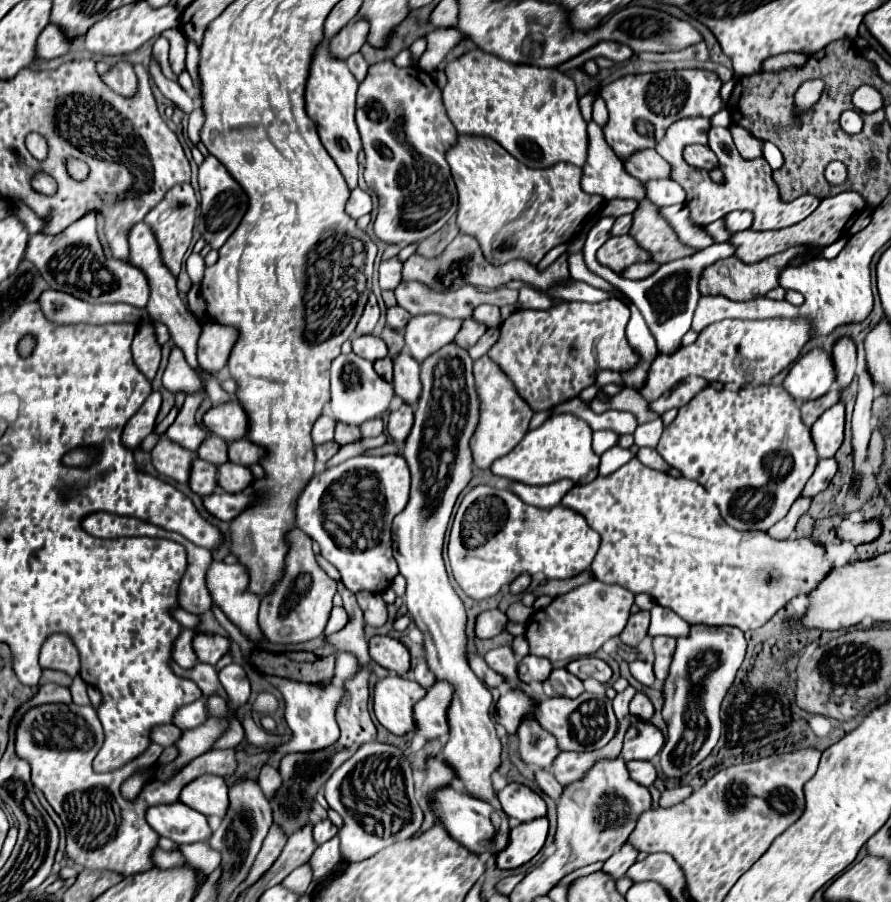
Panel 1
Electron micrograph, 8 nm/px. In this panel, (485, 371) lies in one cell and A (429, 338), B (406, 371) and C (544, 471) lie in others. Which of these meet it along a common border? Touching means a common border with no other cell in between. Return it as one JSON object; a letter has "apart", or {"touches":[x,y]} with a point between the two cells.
{"A":"apart","B":"apart","C":{"touches":[509,451]}}

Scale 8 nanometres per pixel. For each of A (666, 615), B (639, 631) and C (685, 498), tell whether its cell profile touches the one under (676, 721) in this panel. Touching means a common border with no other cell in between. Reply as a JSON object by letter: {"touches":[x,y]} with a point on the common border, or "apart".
{"A":{"touches":[685,633]},"B":"apart","C":{"touches":[738,628]}}

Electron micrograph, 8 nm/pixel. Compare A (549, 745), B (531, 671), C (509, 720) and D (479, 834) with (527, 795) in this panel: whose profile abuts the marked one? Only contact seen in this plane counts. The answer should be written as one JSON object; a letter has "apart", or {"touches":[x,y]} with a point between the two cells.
{"A":"apart","B":"apart","C":"apart","D":{"touches":[504,813]}}

